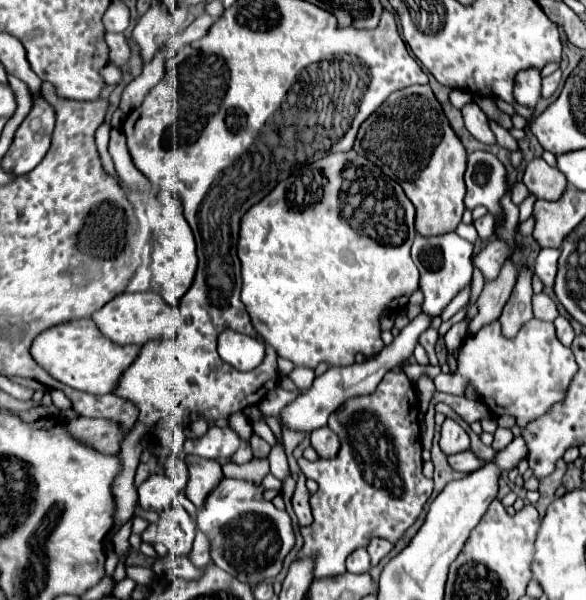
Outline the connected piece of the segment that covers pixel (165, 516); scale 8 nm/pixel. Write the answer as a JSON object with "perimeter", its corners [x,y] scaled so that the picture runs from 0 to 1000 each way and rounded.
{"perimeter":[[[287,845],[273,855],[273,888],[280,905],[287,908],[287,915],[300,925],[317,928],[328,915],[328,902],[331,902],[331,888],[334,888],[334,875],[331,875],[331,862],[311,845]]]}

